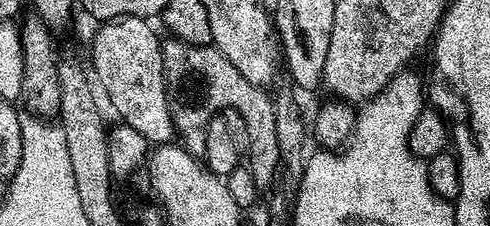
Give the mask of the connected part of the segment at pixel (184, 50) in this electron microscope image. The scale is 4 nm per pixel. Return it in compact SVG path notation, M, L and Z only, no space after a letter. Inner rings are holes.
M170 37L162 41L161 51L165 69L165 95L180 145L194 156L204 155L207 124L227 107L235 108L243 117L247 129L245 165L253 176L257 190L265 192L269 189L281 163L279 140L276 139L274 97L264 87L244 79L240 71L214 46L196 46Z

